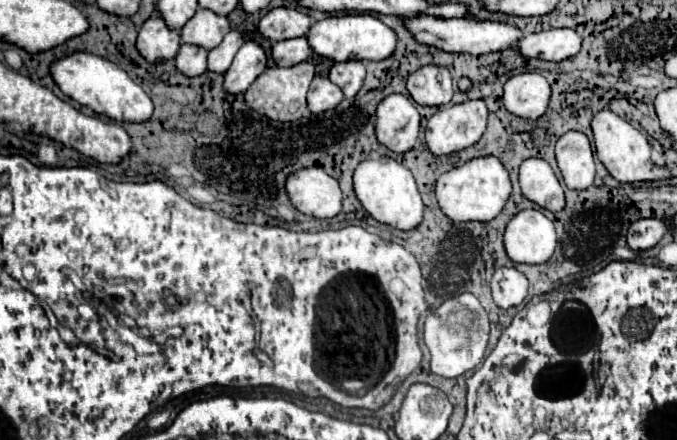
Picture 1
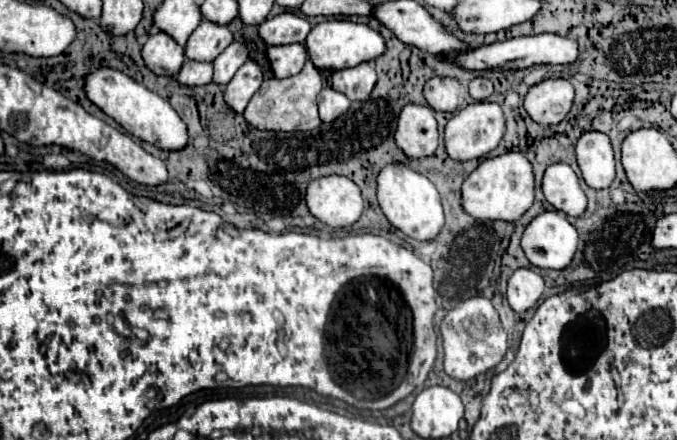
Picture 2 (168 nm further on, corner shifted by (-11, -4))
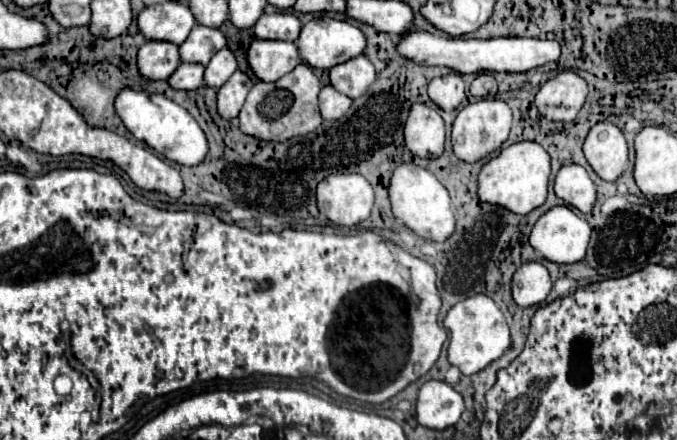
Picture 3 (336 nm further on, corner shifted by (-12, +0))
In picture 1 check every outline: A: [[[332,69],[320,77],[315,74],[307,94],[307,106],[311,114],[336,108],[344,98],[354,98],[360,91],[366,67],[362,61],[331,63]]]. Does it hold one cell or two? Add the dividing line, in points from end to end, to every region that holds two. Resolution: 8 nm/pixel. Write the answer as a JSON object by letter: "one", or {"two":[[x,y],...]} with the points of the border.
{"A":{"two":[[325,75],[341,90],[345,97]]}}

